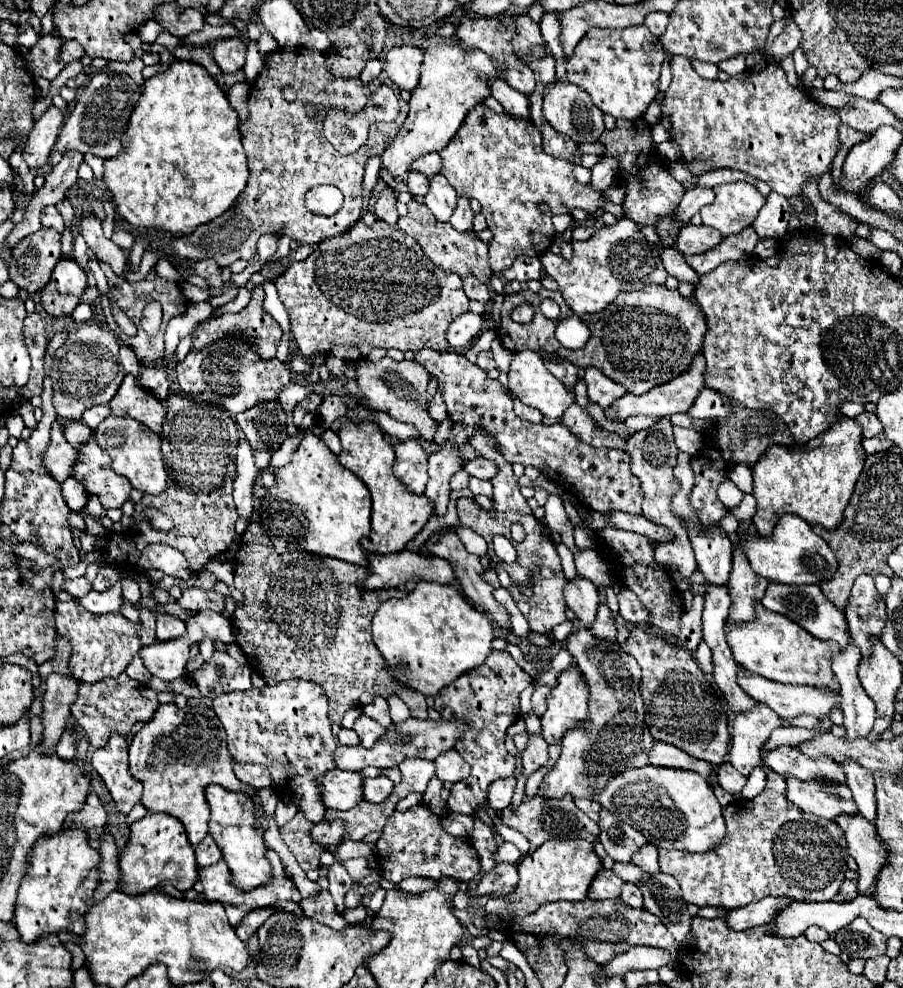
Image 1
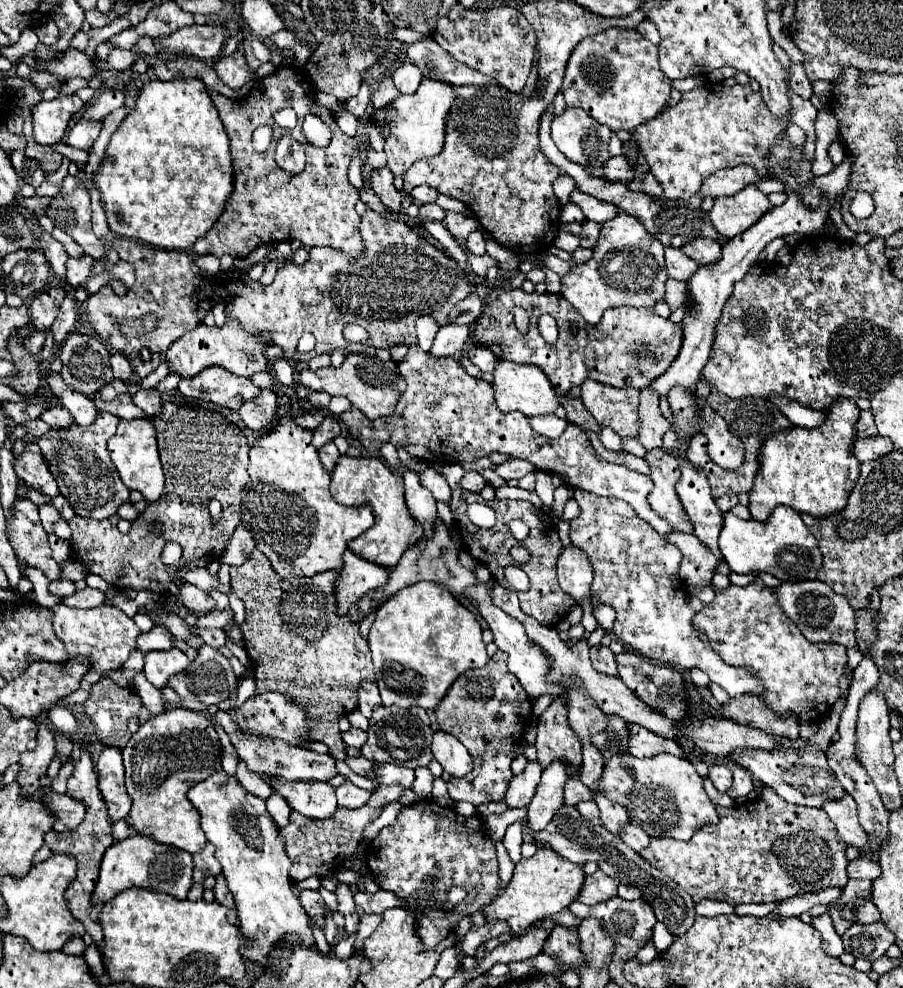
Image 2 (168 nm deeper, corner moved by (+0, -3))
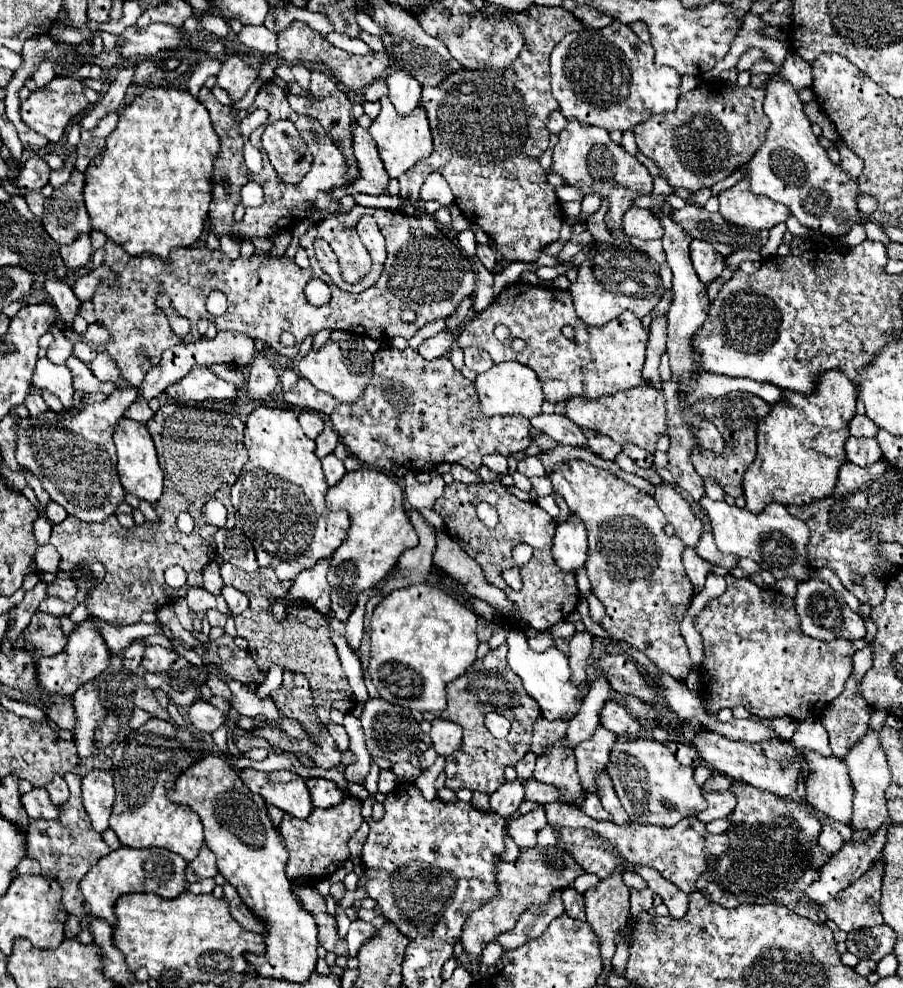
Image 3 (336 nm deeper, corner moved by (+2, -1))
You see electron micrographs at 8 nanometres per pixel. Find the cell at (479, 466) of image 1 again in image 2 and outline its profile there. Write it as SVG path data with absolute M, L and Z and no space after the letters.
M513 458L513 460L509 460L509 462L505 462L505 464L501 464L501 466L497 466L497 470L495 470L503 480L511 480L511 478L523 478L525 474L529 474L529 472L537 472L537 468L531 464L531 462L527 462L527 460L517 460L517 458Z

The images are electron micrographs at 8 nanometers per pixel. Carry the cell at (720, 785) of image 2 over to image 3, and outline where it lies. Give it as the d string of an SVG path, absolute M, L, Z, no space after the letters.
M713 772L713 776L703 784L703 792L711 792L711 790L729 790L731 780L721 774L721 772Z

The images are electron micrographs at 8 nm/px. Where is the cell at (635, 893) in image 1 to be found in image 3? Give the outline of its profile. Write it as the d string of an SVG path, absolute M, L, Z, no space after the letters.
M625 870L625 872L623 872L623 882L625 882L625 886L631 888L631 890L643 890L643 888L647 888L645 880L643 880L637 872L631 872L631 870Z

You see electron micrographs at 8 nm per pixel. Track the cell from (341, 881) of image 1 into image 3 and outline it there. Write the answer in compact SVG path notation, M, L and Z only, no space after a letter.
M353 920L351 926L349 926L349 932L347 932L347 944L349 944L349 954L355 956L361 948L361 944L371 938L373 934L377 932L377 928L369 922L363 922L363 920Z

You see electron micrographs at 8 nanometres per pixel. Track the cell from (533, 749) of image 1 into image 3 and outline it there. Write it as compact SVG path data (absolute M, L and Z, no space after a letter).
M525 778L505 780L501 784L501 788L497 788L497 792L489 794L491 810L507 820L519 808L519 804L525 800L525 784L527 784Z

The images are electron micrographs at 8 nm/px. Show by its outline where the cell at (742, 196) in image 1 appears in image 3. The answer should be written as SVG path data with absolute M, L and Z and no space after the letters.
M741 180L733 188L723 190L719 196L719 214L741 228L773 228L779 222L785 222L789 208L777 204L767 196L755 196L749 190L749 182Z

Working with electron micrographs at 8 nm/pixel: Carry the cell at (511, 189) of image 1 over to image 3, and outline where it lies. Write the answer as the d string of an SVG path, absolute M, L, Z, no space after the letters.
M531 6L523 12L513 12L513 20L525 34L525 48L513 66L507 70L459 70L447 76L437 86L425 86L421 92L421 104L427 110L427 118L433 130L433 154L419 160L409 172L399 178L401 200L415 204L419 200L419 188L431 172L439 172L455 194L455 204L463 216L483 228L483 232L497 244L503 260L507 262L533 262L539 252L559 238L563 224L563 212L555 190L547 182L547 170L541 168L539 158L549 148L549 130L545 126L547 116L557 108L557 100L549 88L549 56L551 50L569 32L583 30L585 24L577 20L563 6L545 8Z

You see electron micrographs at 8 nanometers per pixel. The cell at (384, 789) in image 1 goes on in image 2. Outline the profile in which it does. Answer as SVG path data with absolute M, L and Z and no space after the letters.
M345 782L345 784L337 786L337 788L335 788L335 794L337 794L337 804L339 804L341 808L359 808L359 806L363 806L363 804L369 800L369 796L371 796L369 790L361 790L361 788L353 786L351 782Z

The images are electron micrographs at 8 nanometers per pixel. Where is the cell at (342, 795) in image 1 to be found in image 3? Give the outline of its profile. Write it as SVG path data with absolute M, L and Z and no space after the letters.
M245 768L239 776L251 792L263 796L267 804L273 804L291 816L303 820L313 812L313 800L309 798L305 778L289 770L264 772L255 768Z

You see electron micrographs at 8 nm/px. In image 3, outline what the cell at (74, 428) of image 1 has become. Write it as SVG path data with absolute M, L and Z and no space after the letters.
M33 392L33 394L27 396L25 406L27 406L27 410L29 410L31 416L39 416L41 412L47 412L49 410L49 406L43 402L43 398L37 392Z

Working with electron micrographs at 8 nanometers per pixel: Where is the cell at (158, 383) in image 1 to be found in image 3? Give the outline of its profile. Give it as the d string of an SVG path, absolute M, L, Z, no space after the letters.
M139 396L139 398L125 410L123 416L125 416L125 418L131 418L131 420L137 420L137 422L141 422L141 424L147 424L147 420L153 416L153 410L149 408L149 402L147 402L143 396Z

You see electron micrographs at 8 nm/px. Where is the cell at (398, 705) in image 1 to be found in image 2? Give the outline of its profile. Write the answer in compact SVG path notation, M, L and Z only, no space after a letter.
M417 582L409 588L399 590L395 598L389 598L375 614L375 622L369 632L369 650L373 656L377 688L385 706L413 708L421 706L425 710L435 710L443 700L447 688L471 668L481 668L489 658L485 654L485 644L481 640L481 626L475 614L465 608L447 588L435 582Z

